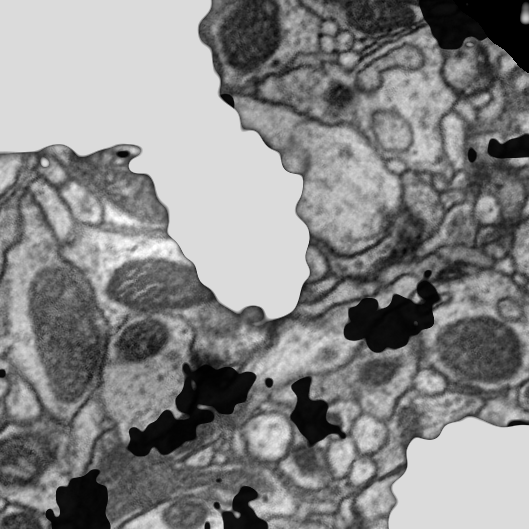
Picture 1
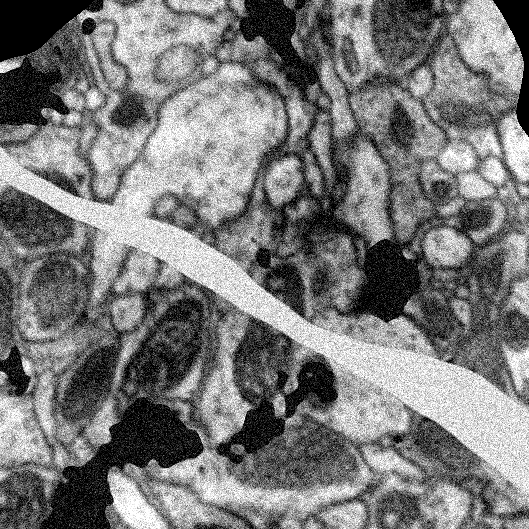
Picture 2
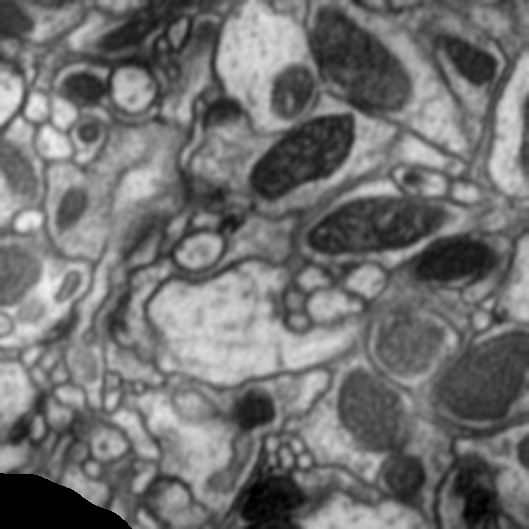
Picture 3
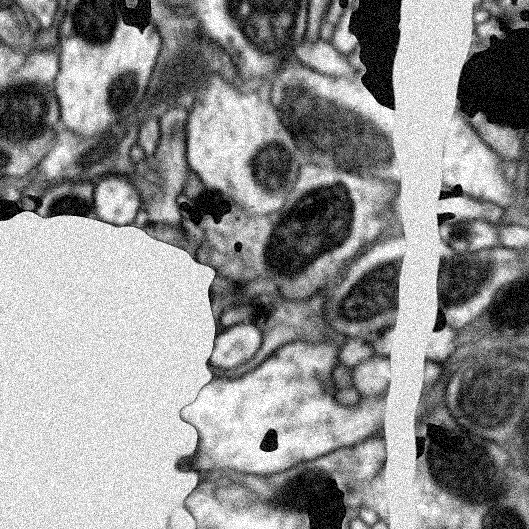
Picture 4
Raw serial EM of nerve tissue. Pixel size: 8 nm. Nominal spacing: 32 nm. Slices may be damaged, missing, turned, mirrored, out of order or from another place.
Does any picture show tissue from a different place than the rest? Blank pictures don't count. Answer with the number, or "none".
none

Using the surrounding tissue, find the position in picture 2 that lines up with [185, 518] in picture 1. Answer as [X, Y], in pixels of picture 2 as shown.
[521, 332]

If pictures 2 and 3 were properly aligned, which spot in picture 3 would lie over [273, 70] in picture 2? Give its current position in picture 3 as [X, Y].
[135, 332]

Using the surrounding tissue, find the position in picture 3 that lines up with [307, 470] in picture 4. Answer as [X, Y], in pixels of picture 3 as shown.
[253, 390]

